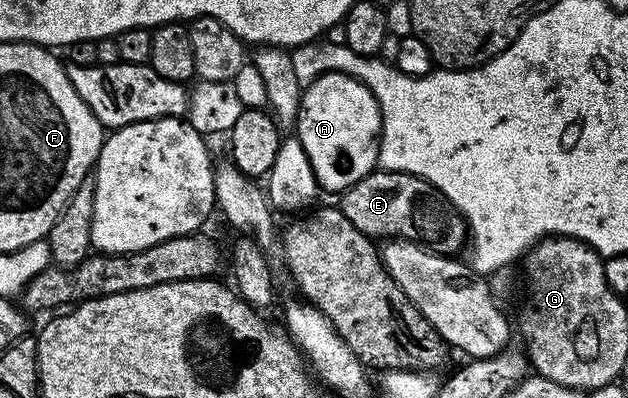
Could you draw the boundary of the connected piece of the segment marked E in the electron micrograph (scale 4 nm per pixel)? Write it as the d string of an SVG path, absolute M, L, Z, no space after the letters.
M377 168L344 190L339 198L338 208L367 237L414 241L431 249L433 253L459 254L459 249L463 245L465 248L466 238L469 236L464 217L440 194L439 189L409 173Z

